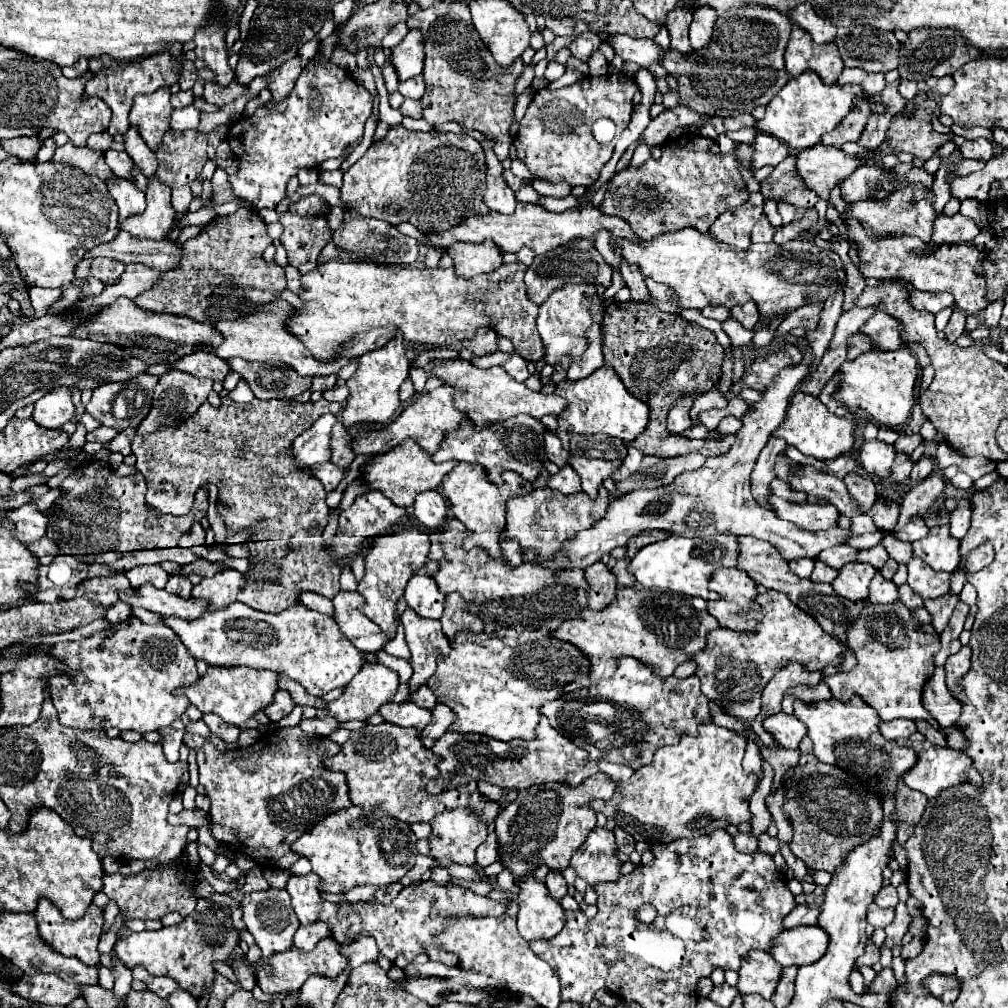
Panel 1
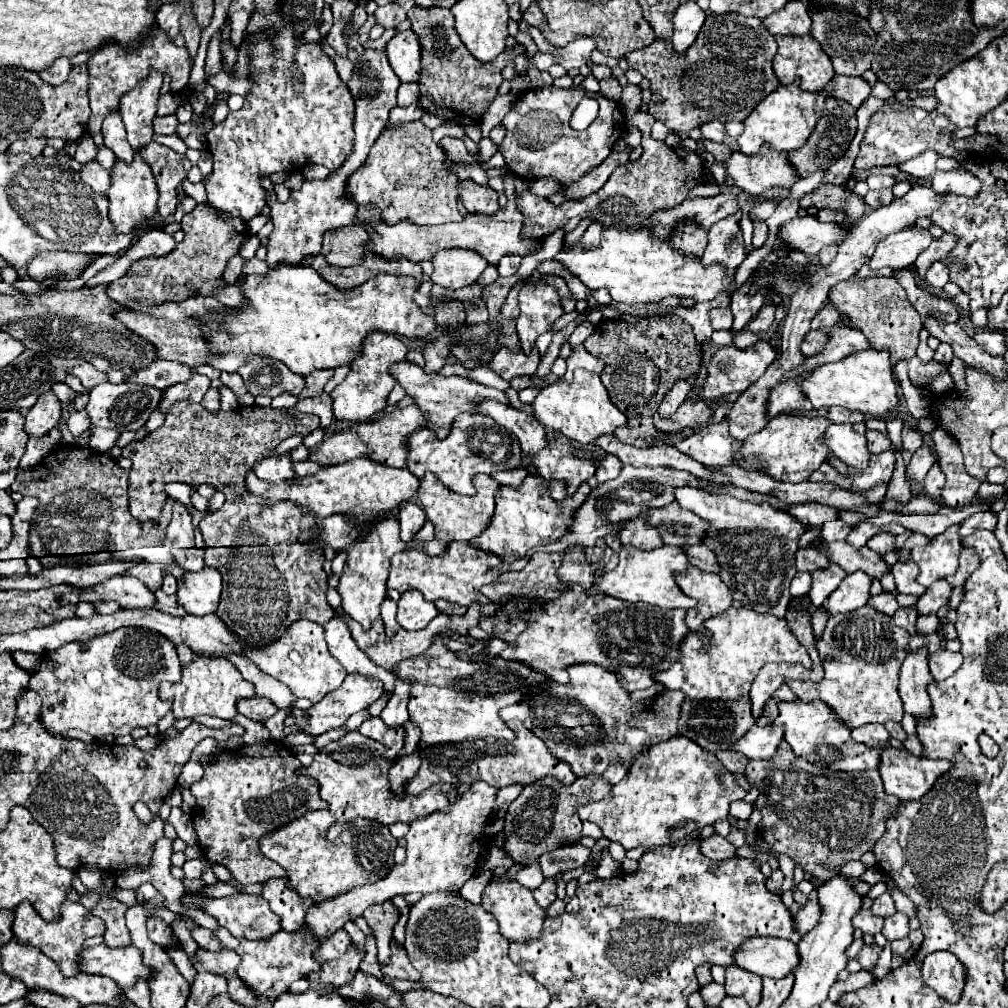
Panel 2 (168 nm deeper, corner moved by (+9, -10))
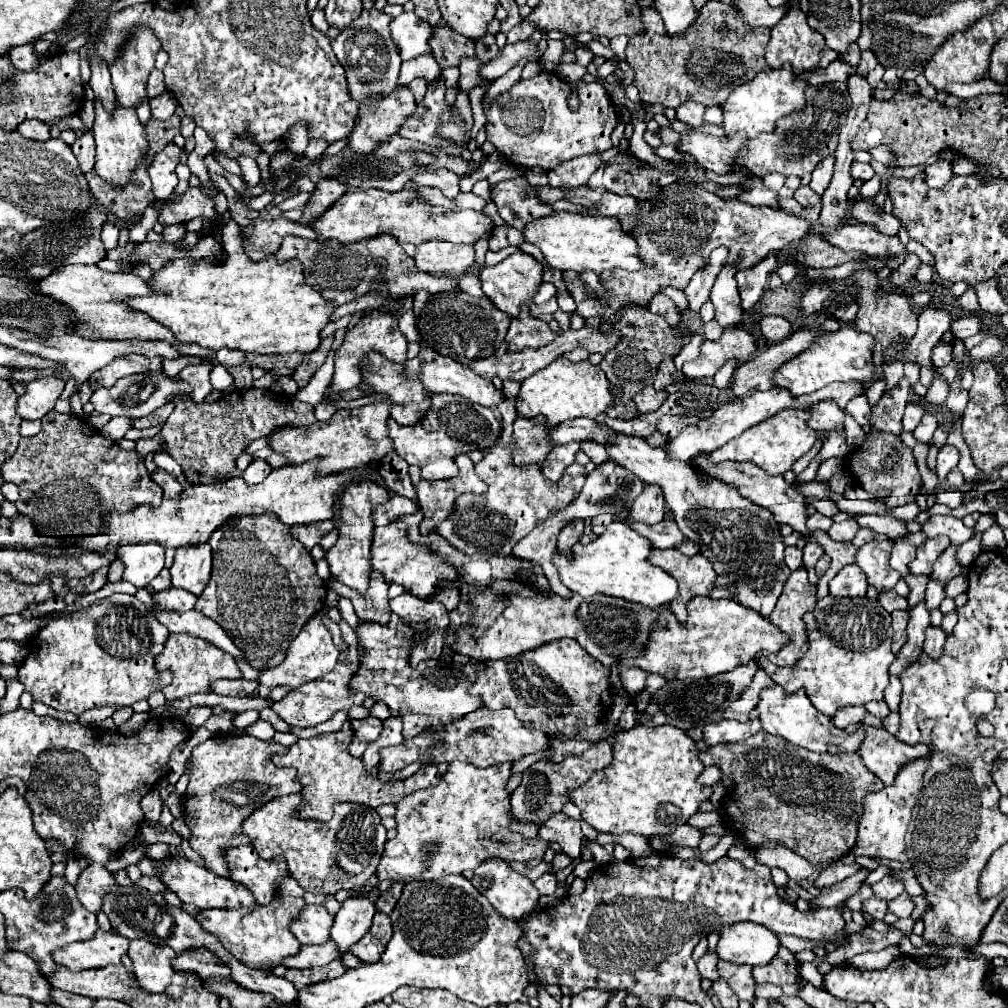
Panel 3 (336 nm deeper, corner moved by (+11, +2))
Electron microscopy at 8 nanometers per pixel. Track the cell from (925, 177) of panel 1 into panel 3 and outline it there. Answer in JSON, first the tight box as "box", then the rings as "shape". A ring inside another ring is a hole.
{"box":[851,162,871,180],"shape":[[[853,162],[851,166],[851,174],[853,178],[861,178],[861,180],[869,180],[871,178],[871,166],[869,164],[861,164],[861,162]]]}

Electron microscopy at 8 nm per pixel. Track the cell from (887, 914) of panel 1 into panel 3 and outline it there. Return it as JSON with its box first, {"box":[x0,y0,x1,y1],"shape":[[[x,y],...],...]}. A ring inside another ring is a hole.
{"box":[863,898,887,920],"shape":[[[869,898],[863,902],[863,912],[867,912],[869,916],[873,916],[875,920],[883,920],[883,916],[887,914],[887,902],[879,900],[879,898]]]}

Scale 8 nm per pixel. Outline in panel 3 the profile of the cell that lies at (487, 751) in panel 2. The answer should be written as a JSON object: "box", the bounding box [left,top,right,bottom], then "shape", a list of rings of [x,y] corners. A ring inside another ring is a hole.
{"box":[381,708,551,772],"shape":[[[479,708],[461,720],[447,724],[443,730],[431,730],[431,732],[421,732],[411,740],[405,740],[399,746],[385,748],[381,754],[381,770],[383,772],[397,772],[413,762],[419,764],[439,764],[439,762],[469,762],[479,768],[489,768],[491,764],[501,764],[501,762],[515,762],[527,754],[537,754],[537,752],[549,752],[551,744],[543,732],[527,730],[525,724],[515,716],[511,708],[503,710],[489,710],[489,708]]]}

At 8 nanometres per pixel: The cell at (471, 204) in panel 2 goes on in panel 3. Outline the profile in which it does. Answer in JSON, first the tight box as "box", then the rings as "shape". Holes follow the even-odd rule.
{"box":[407,168,461,198],"shape":[[[441,168],[441,170],[429,172],[429,174],[419,174],[419,176],[415,176],[413,180],[407,182],[407,188],[411,188],[411,186],[435,186],[435,188],[439,188],[447,198],[455,198],[455,196],[461,192],[459,180],[461,180],[461,176],[455,176],[455,172],[451,172],[451,170],[447,170],[447,168]]]}

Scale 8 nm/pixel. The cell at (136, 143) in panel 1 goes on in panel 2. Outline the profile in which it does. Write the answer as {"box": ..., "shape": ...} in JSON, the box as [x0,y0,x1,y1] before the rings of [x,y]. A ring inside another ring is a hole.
{"box":[103,112,133,160],"shape":[[[111,112],[105,116],[103,120],[103,144],[113,150],[113,154],[121,160],[131,160],[133,158],[133,148],[129,146],[127,138],[125,138],[125,126],[121,122],[119,112]]]}

